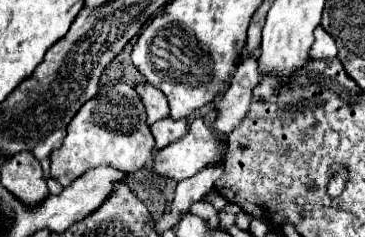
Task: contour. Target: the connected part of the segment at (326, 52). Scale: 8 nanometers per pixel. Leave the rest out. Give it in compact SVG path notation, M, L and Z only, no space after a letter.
M318 26L318 28L314 30L314 38L316 38L316 40L314 40L312 50L310 50L310 56L312 56L312 58L336 58L338 48L336 48L332 36L330 36L322 26Z

